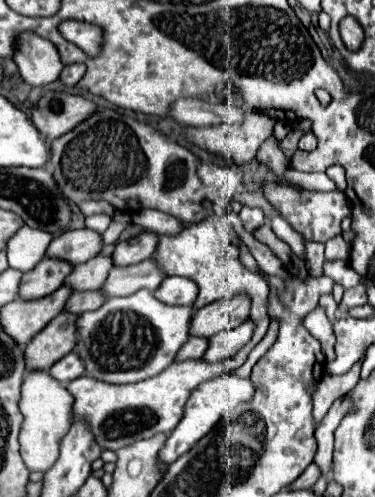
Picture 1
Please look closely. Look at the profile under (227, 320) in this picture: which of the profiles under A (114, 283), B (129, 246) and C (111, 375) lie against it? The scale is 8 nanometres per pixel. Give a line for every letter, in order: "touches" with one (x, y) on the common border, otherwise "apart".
A: apart
B: apart
C: touches (191, 322)

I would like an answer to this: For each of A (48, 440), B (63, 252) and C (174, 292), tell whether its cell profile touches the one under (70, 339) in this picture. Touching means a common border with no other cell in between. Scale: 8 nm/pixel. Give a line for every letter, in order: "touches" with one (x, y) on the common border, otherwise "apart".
A: touches (38, 369)
B: apart
C: apart

